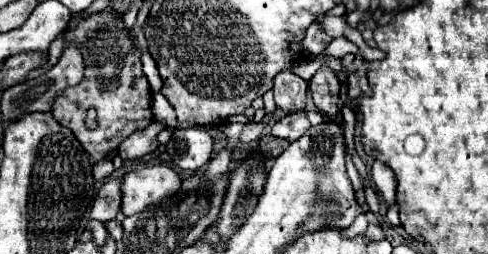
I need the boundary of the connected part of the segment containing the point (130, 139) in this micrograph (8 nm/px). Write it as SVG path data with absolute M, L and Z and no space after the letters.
M155 122L149 124L145 130L139 130L131 136L127 136L121 146L119 146L119 156L123 160L131 160L131 158L141 158L145 154L151 154L157 150L157 134L165 128L163 122Z

